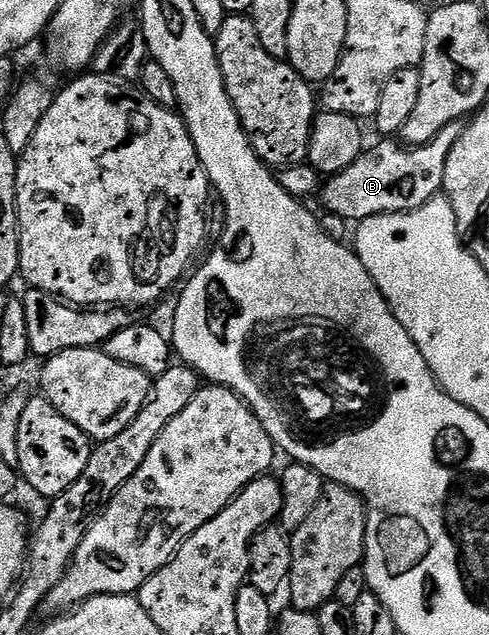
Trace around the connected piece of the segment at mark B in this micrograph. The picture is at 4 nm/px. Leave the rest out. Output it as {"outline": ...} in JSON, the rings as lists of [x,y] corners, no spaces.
{"outline":[[[460,123],[443,126],[431,142],[420,146],[406,146],[396,139],[385,138],[374,148],[373,145],[366,147],[347,170],[336,172],[324,181],[319,193],[320,199],[325,199],[324,211],[346,222],[360,222],[388,212],[419,210],[419,206],[444,189],[447,158],[455,142],[459,142],[461,129]]]}

